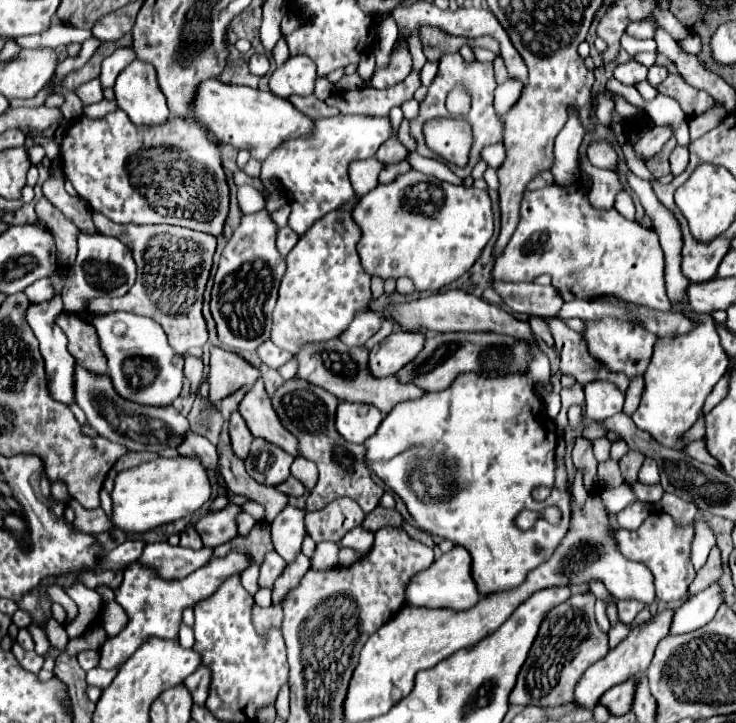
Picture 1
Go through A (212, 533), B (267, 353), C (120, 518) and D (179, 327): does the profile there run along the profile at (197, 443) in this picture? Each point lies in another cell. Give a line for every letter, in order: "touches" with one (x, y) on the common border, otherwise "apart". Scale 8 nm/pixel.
A: apart
B: apart
C: touches (198, 458)
D: apart

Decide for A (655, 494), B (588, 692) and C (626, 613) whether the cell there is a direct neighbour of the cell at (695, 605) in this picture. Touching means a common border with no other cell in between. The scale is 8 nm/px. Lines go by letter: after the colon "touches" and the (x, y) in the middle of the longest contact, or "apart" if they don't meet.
A: apart
B: touches (670, 620)
C: apart

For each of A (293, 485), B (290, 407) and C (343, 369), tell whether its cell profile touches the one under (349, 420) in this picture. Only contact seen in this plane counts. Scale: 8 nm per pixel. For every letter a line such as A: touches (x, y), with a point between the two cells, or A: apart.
A: apart
B: touches (339, 432)
C: touches (365, 403)

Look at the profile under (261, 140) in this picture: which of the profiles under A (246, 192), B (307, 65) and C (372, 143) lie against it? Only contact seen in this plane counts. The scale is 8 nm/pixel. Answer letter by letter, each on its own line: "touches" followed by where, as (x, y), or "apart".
A: apart
B: touches (278, 95)
C: touches (291, 140)

